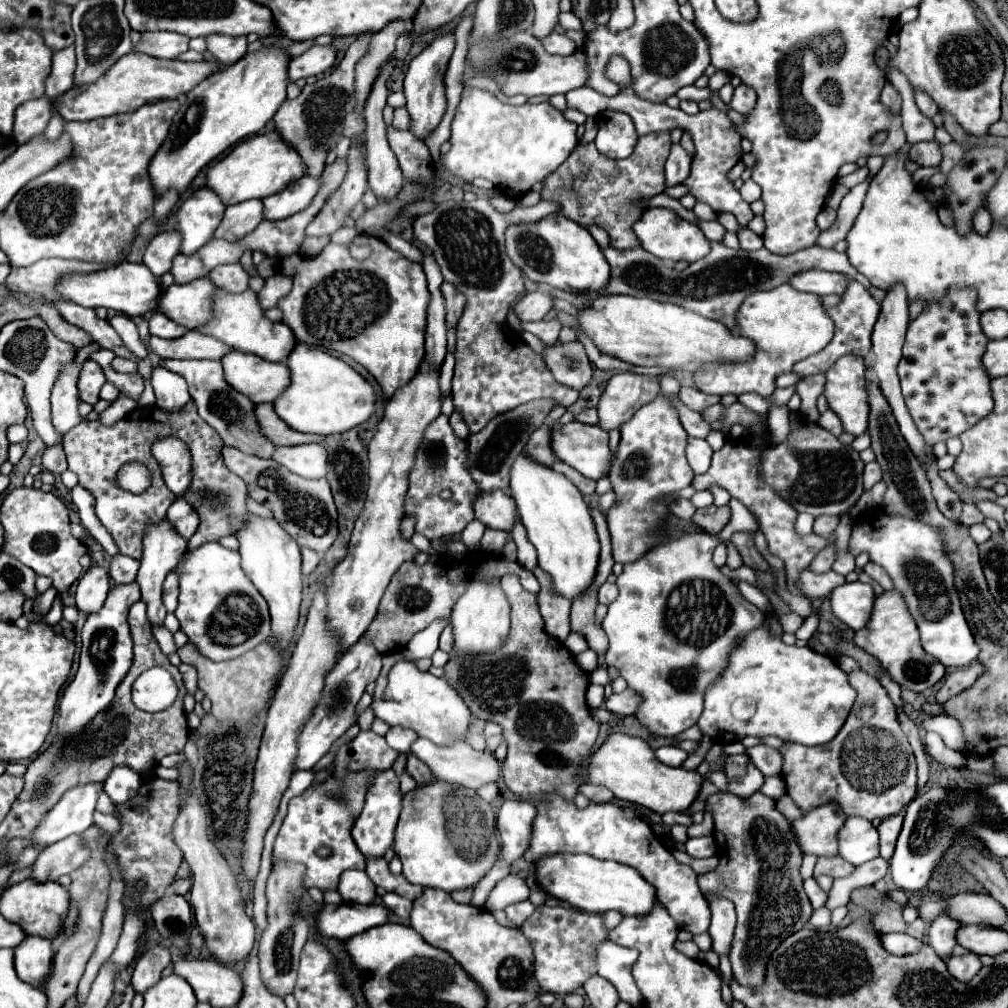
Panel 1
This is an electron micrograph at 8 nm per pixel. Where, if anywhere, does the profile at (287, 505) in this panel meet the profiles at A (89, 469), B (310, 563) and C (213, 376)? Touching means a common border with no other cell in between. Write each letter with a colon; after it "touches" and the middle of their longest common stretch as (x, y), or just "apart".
A: touches (233, 472)
B: touches (312, 550)
C: touches (247, 452)

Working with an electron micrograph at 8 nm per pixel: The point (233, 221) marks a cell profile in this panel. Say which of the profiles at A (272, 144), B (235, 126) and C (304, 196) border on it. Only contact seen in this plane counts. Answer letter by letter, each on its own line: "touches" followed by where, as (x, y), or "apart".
A: touches (244, 201)
B: apart
C: touches (263, 208)

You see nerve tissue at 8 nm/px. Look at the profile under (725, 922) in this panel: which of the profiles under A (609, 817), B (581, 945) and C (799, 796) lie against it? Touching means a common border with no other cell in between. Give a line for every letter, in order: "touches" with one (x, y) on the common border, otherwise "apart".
A: touches (710, 913)
B: apart
C: apart

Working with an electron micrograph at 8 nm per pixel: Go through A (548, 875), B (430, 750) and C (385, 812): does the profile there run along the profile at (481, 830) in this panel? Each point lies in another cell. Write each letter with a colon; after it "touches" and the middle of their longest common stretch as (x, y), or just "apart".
A: apart
B: touches (455, 784)
C: touches (397, 820)

